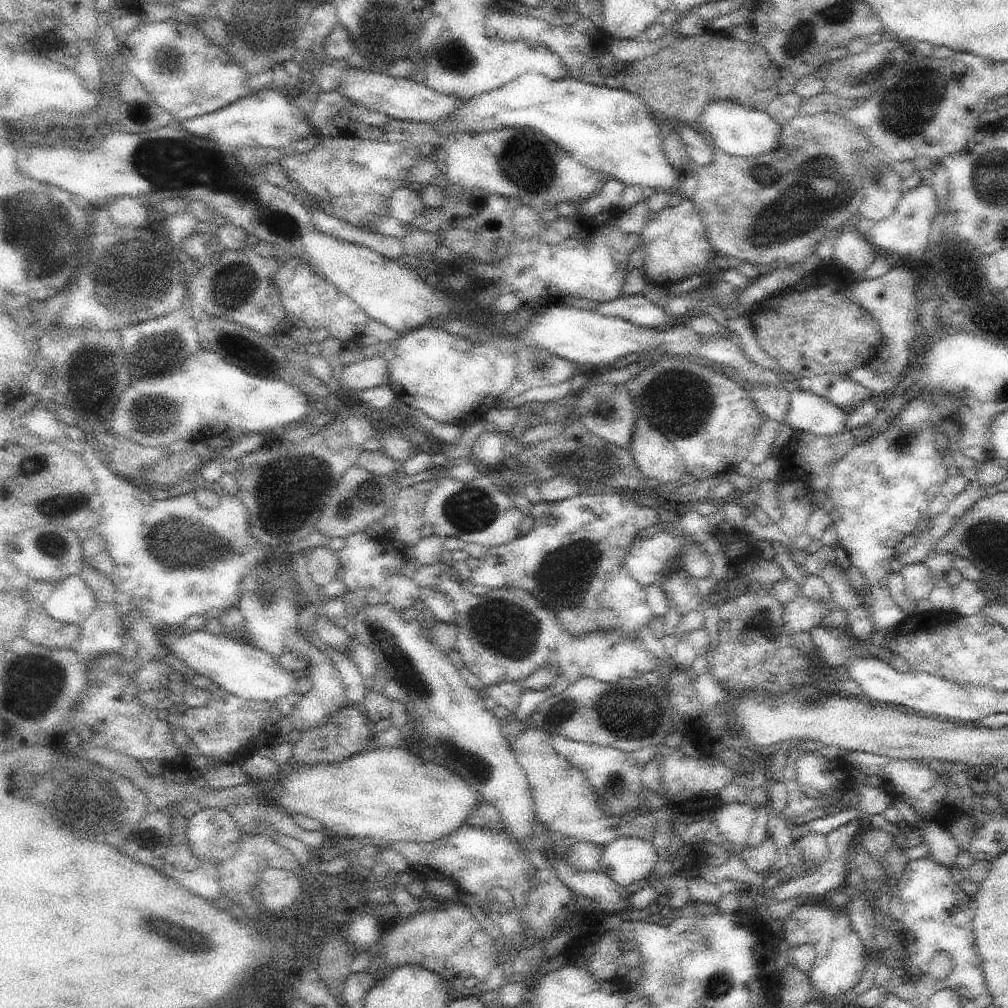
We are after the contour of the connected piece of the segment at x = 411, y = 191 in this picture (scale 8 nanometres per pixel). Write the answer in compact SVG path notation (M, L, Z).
M408 185L400 187L390 197L389 209L391 216L403 223L418 222L426 207L419 189L416 187Z

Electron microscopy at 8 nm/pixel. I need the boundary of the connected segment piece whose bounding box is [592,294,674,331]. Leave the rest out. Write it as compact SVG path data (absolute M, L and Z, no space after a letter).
M623 295L607 303L599 303L593 310L606 317L618 317L641 327L658 331L672 326L671 316L667 316L662 306L650 302L642 295Z

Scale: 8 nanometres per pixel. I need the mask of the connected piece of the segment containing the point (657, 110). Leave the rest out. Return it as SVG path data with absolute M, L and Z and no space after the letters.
M712 27L704 31L704 34L693 37L678 35L670 44L655 49L652 55L621 65L620 73L621 86L641 96L654 116L660 119L674 118L678 123L696 127L703 108L712 101L732 101L764 111L778 95L777 84L780 78L779 67L758 43L737 41L729 33Z

